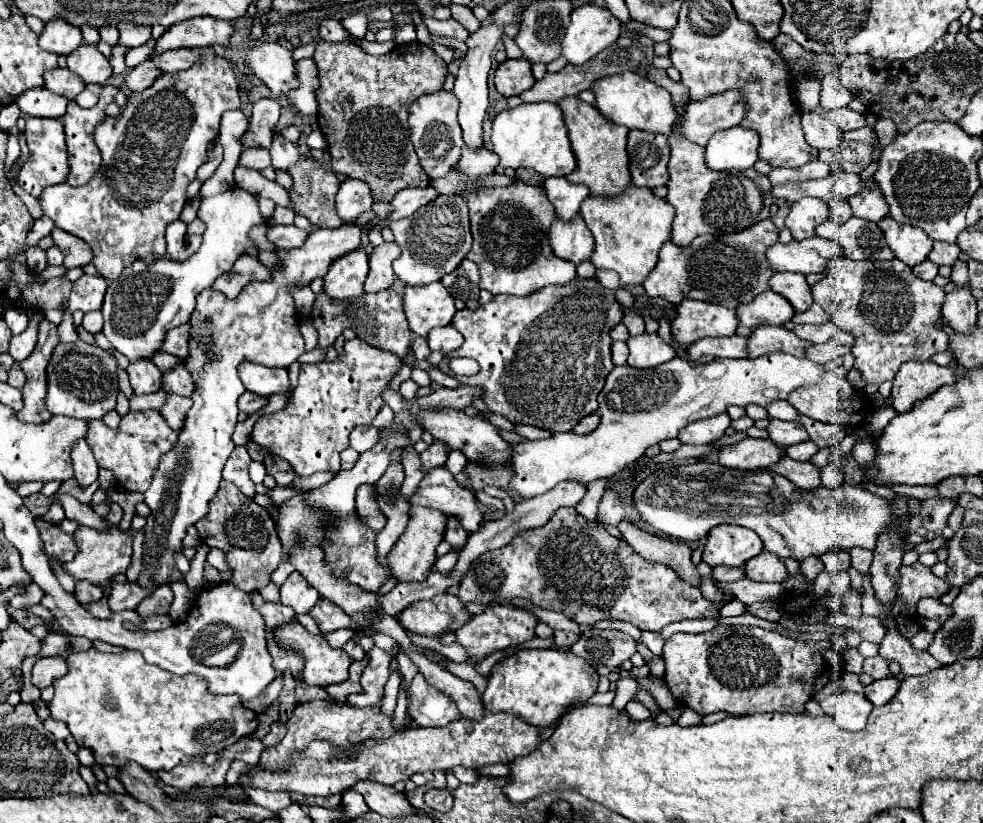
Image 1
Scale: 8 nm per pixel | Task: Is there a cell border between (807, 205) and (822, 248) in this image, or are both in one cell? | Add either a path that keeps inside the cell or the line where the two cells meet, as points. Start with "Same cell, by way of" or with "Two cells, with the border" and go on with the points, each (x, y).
Two cells, with the border (794, 240), (802, 241), (816, 236)

